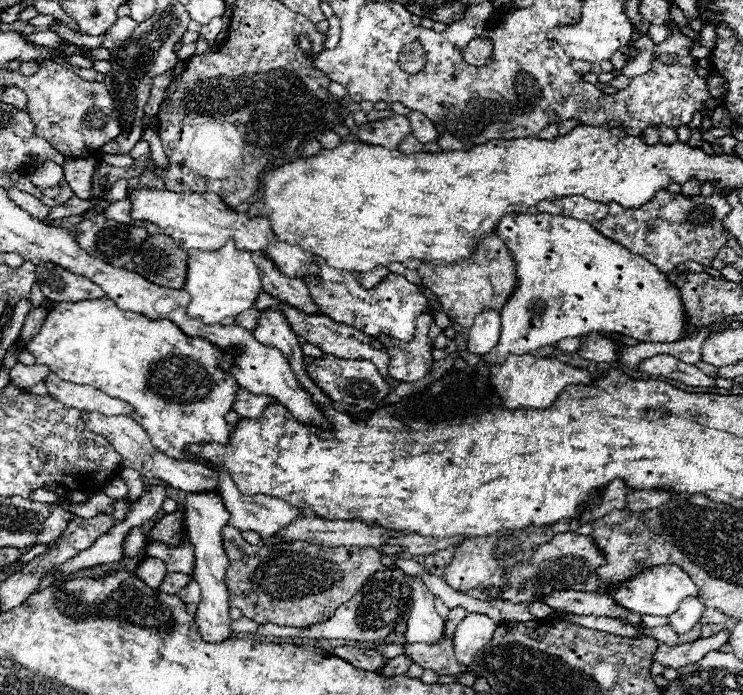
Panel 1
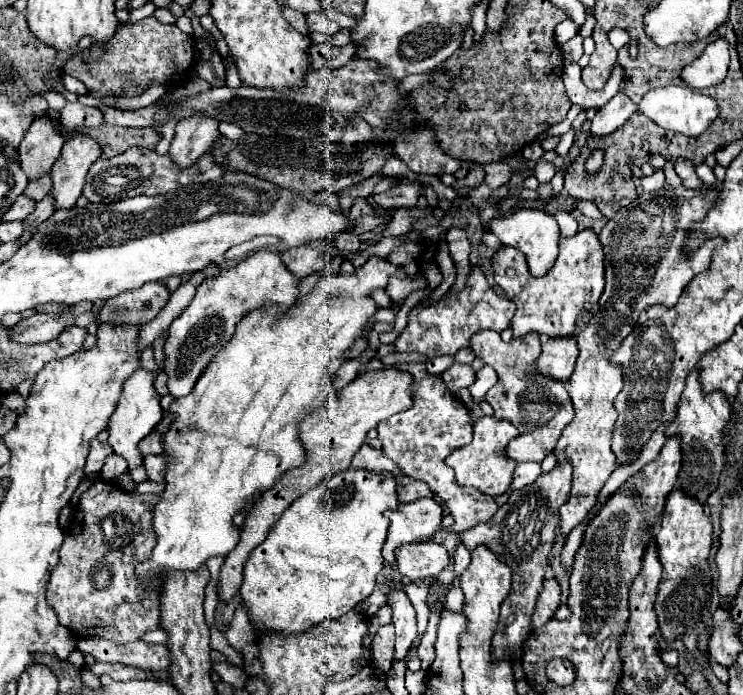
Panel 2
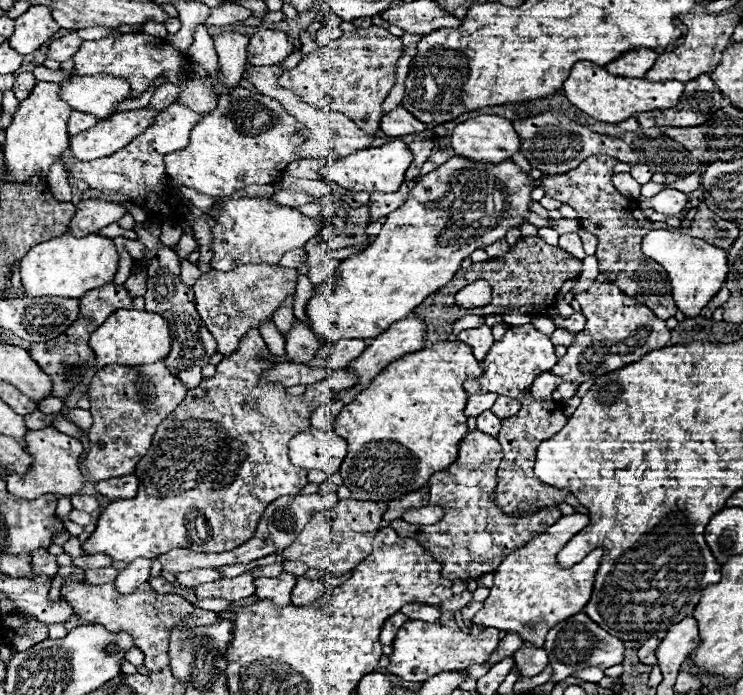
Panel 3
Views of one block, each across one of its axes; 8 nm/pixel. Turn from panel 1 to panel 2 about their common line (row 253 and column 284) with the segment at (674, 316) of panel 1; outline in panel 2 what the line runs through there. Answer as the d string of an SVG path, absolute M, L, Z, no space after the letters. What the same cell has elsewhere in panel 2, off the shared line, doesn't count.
M348 468L344 472L338 472L338 474L332 474L330 478L318 482L314 488L310 488L306 494L302 494L300 498L296 498L286 510L284 514L280 516L280 520L270 528L268 532L268 538L250 554L246 566L244 566L244 582L242 582L242 588L240 588L240 594L242 594L242 600L246 602L246 608L250 612L250 622L252 626L260 628L260 630L280 630L280 632L286 632L286 634L292 634L292 632L302 632L302 630L308 630L310 626L316 626L318 622L322 620L332 620L332 618L338 618L342 614L346 614L348 610L356 608L364 598L370 596L370 592L374 590L376 586L376 574L382 572L382 564L384 564L384 558L382 558L382 546L386 542L386 534L388 534L388 526L390 526L390 520L384 516L384 510L396 510L400 500L398 500L398 484L396 484L396 478L392 474L376 474L376 472L368 472L368 470L354 470L354 468Z

